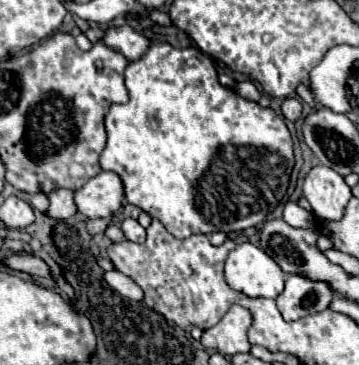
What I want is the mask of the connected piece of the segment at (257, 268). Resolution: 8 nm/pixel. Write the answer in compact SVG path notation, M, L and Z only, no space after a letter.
M245 241L237 243L229 253L225 261L225 279L229 287L247 297L275 299L283 291L285 273L265 251Z

